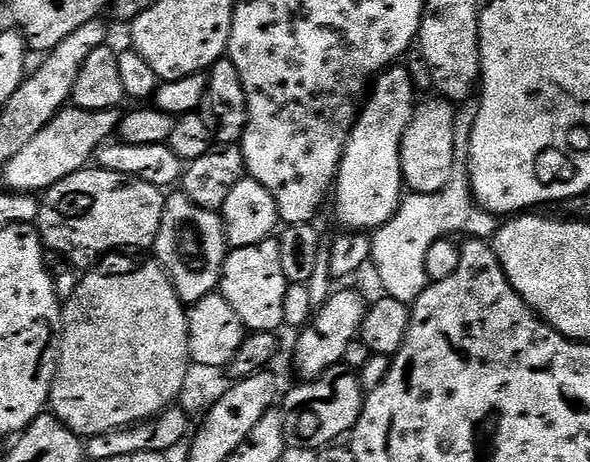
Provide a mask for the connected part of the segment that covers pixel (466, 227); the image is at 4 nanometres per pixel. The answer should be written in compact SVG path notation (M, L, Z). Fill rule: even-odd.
M475 100L463 102L453 116L454 159L452 160L452 178L435 193L408 193L401 199L400 208L393 214L387 225L374 231L372 235L372 265L385 288L384 293L405 305L412 305L425 291L430 280L427 276L426 258L431 245L453 232L461 232L473 240L488 239L499 225L498 217L488 214L473 199L470 188L470 140L480 103Z

